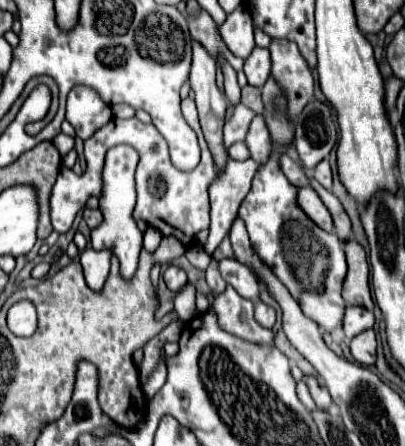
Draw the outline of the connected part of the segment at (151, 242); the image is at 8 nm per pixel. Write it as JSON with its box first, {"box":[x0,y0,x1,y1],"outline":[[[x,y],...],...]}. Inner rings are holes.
{"box":[144,227,162,253],"outline":[[[148,227],[148,229],[146,229],[146,233],[144,233],[144,249],[146,249],[148,253],[154,253],[154,251],[158,249],[160,241],[162,241],[162,235],[158,233],[158,229]]]}

